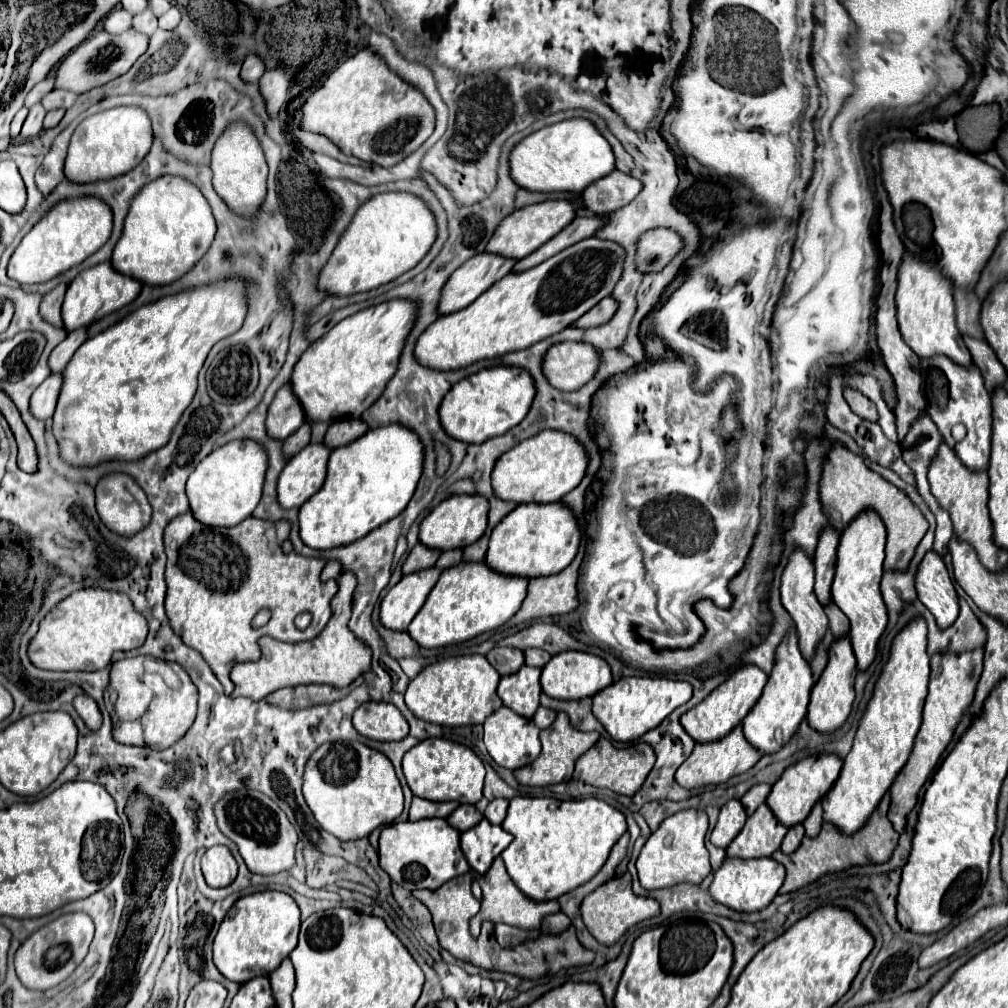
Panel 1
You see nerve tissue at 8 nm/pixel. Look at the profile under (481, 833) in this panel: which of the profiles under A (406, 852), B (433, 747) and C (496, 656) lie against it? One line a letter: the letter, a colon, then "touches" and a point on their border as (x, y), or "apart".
A: touches (462, 852)
B: apart
C: apart

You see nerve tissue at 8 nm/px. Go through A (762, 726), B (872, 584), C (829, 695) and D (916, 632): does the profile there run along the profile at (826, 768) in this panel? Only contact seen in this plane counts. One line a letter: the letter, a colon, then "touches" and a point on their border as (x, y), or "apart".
A: apart
B: apart
C: apart
D: touches (834, 781)

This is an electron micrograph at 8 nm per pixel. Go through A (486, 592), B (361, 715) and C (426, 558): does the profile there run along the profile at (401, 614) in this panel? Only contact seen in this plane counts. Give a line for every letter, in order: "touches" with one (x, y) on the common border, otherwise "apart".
A: touches (425, 601)
B: apart
C: touches (418, 571)

